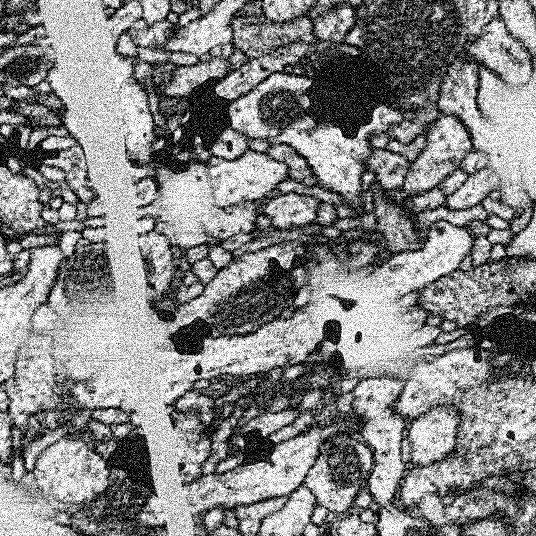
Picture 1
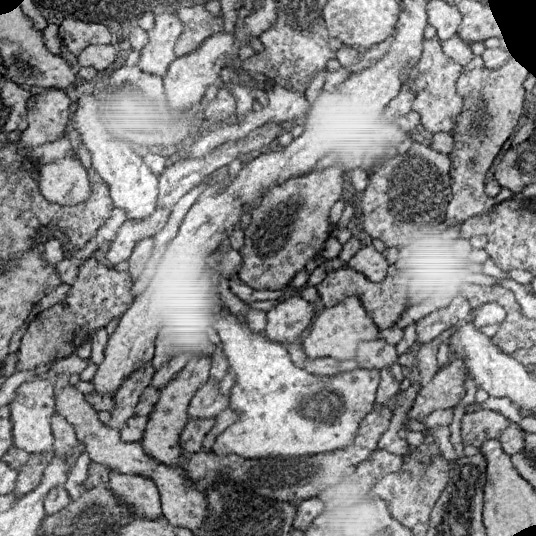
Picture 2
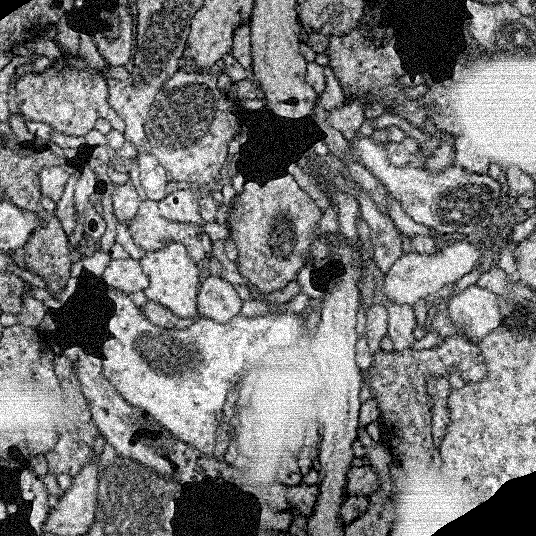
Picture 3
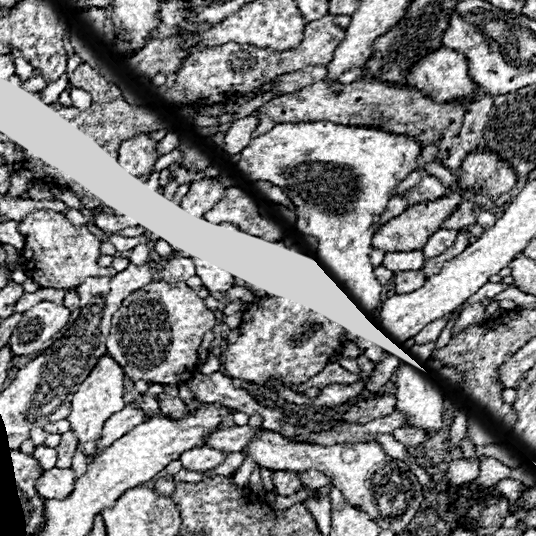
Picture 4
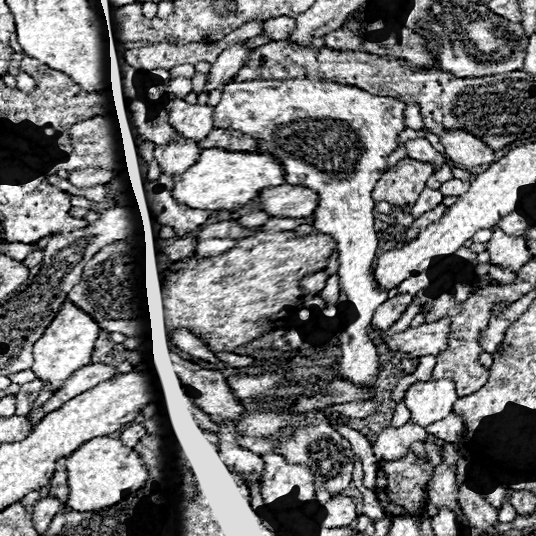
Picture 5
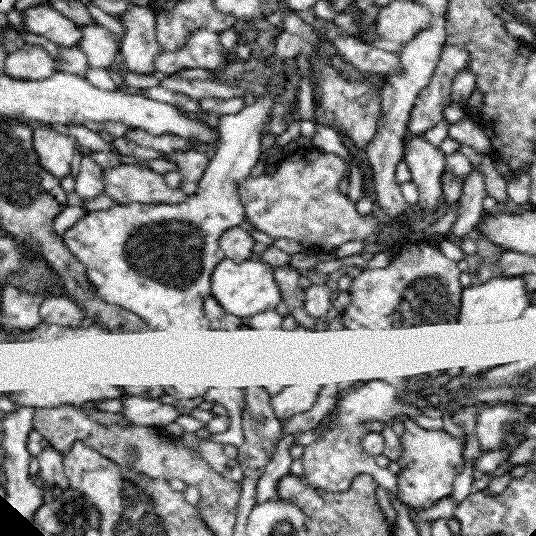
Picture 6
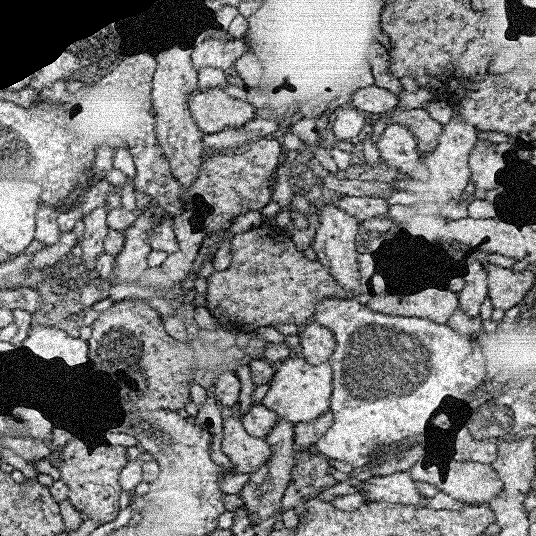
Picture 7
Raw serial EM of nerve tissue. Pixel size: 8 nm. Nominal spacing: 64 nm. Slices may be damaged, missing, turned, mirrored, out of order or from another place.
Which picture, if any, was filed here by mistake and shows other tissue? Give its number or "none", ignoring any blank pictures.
none

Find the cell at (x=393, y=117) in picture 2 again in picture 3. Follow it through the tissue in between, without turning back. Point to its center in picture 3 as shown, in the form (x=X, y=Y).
(x=241, y=52)

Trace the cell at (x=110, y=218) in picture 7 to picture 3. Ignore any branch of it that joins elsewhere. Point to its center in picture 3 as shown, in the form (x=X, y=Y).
(x=315, y=75)

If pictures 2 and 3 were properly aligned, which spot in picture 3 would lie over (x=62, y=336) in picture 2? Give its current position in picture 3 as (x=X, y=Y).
(x=399, y=434)

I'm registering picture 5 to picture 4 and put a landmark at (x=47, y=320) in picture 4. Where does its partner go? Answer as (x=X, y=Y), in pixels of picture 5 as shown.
(x=4, y=274)

